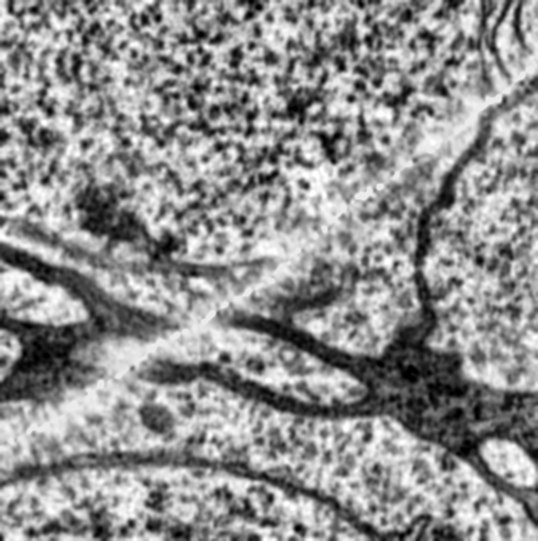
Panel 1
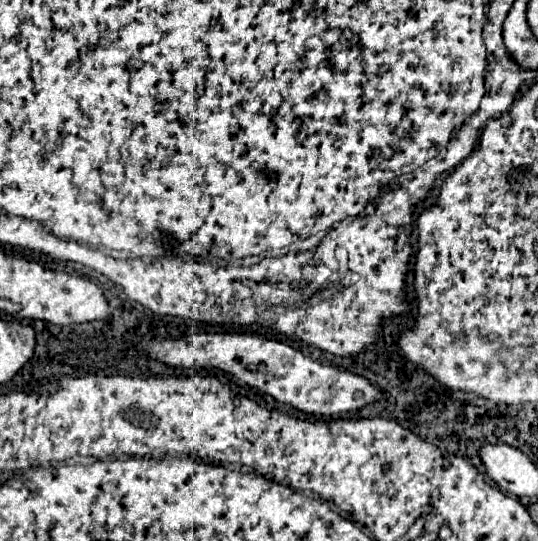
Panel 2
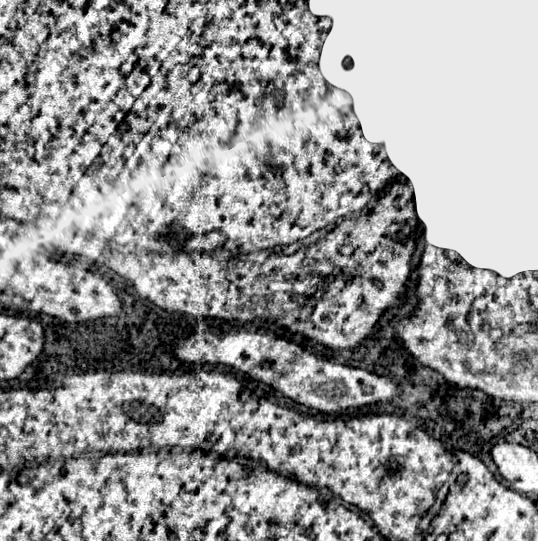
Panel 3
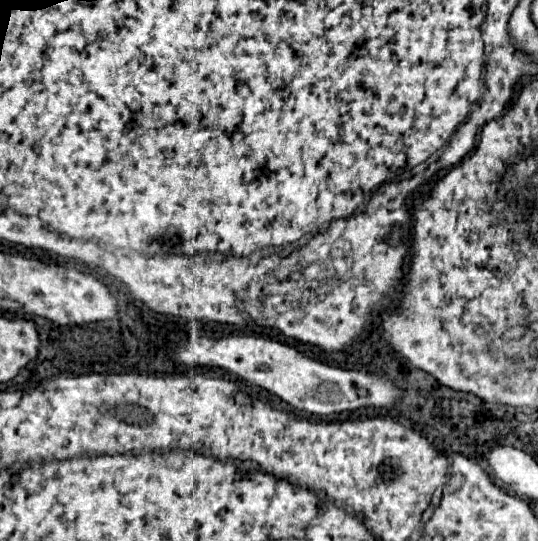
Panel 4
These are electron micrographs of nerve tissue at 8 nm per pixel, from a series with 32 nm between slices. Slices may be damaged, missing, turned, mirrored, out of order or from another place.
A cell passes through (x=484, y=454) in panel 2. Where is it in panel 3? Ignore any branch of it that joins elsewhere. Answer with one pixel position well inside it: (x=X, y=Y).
(x=524, y=470)

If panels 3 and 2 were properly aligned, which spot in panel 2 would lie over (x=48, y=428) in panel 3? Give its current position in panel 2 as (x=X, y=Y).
(x=41, y=431)

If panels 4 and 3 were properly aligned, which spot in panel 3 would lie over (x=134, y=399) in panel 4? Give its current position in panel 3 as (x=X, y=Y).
(x=141, y=396)

